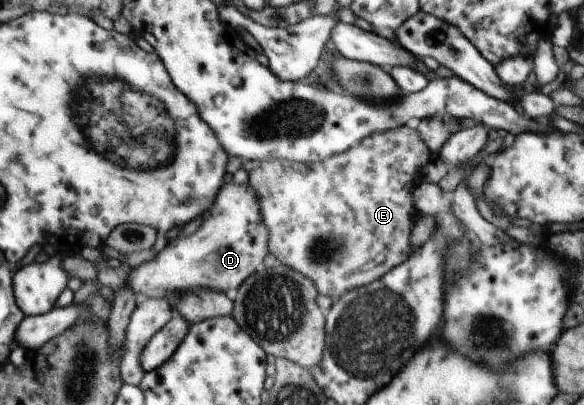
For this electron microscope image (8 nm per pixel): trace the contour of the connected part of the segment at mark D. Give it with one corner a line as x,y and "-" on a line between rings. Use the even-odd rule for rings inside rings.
235,182
222,185
214,204
203,217
197,233
179,237
153,259
143,262
128,275
128,286
141,298
165,298
174,307
174,297
196,287
225,291
241,285
257,271
270,253
269,230
260,214
260,199
248,184

